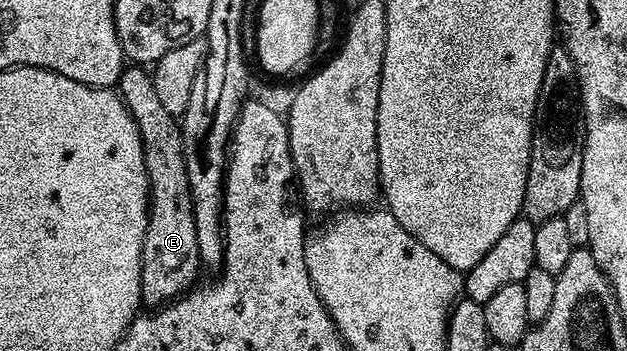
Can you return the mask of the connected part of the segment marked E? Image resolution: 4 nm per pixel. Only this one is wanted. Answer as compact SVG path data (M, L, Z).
M124 68L119 77L117 92L127 104L127 110L139 128L147 182L151 185L147 226L143 228L139 296L144 306L158 307L182 297L200 280L201 262L197 251L193 199L183 154L183 130L177 118L169 115L169 111L165 111L164 105L157 100L157 91L153 91L153 79L146 68Z

